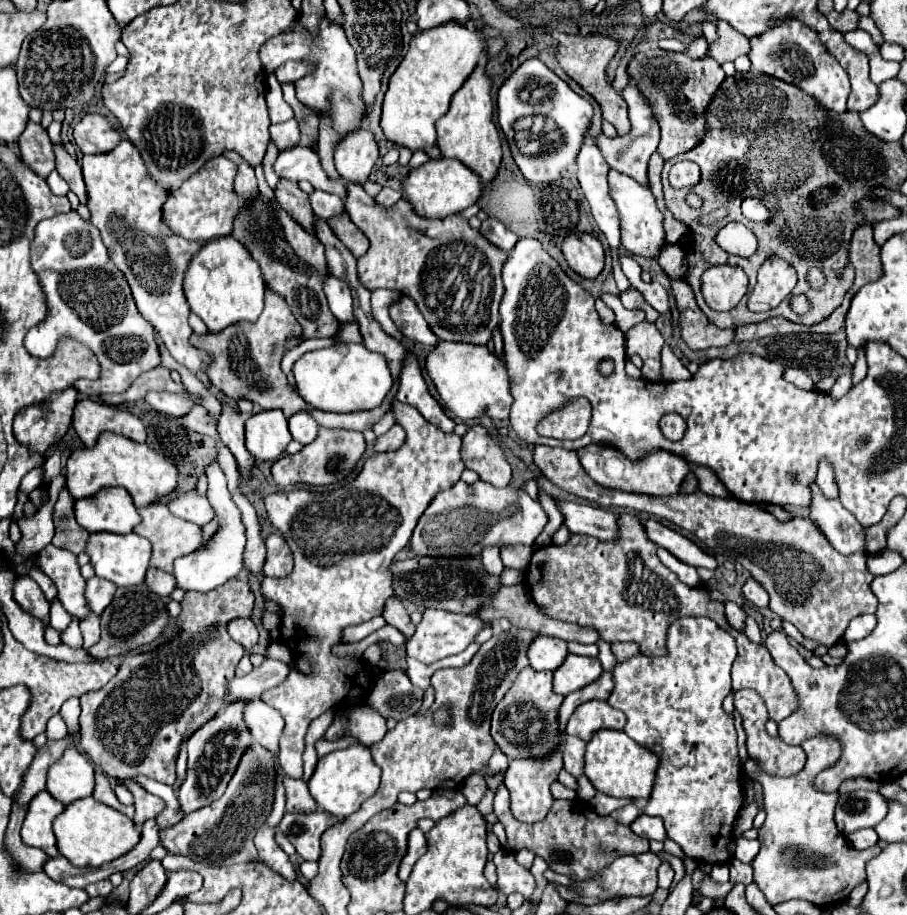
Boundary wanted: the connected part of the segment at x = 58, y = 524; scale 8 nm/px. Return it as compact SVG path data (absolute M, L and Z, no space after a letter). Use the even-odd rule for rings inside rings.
M63 487L59 491L57 503L53 507L55 537L51 543L59 549L69 549L71 553L81 553L81 551L85 551L89 533L77 525L77 521L73 517L73 505L75 505L75 499L67 491L67 487Z

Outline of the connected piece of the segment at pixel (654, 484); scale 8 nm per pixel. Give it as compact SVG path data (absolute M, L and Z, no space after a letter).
M587 445L583 449L577 449L579 461L587 475L607 487L607 489L617 489L625 493L641 493L641 495L655 495L655 497L669 497L681 493L681 483L689 473L687 461L679 459L679 455L667 453L667 451L653 451L641 461L631 461L623 453L615 451L613 447L607 445Z

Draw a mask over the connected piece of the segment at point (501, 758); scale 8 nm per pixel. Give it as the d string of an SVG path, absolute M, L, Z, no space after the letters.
M495 749L495 755L491 757L491 761L489 761L489 767L487 767L487 773L489 773L489 777L493 777L497 771L505 771L509 767L509 759L503 755L503 753L499 753L497 749Z

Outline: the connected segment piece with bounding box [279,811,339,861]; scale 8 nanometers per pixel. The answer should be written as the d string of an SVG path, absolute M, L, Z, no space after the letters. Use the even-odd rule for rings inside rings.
M317 811L313 815L301 815L301 813L285 813L279 829L285 833L285 837L293 843L297 853L307 861L319 859L319 837L321 833L339 823L337 817Z

